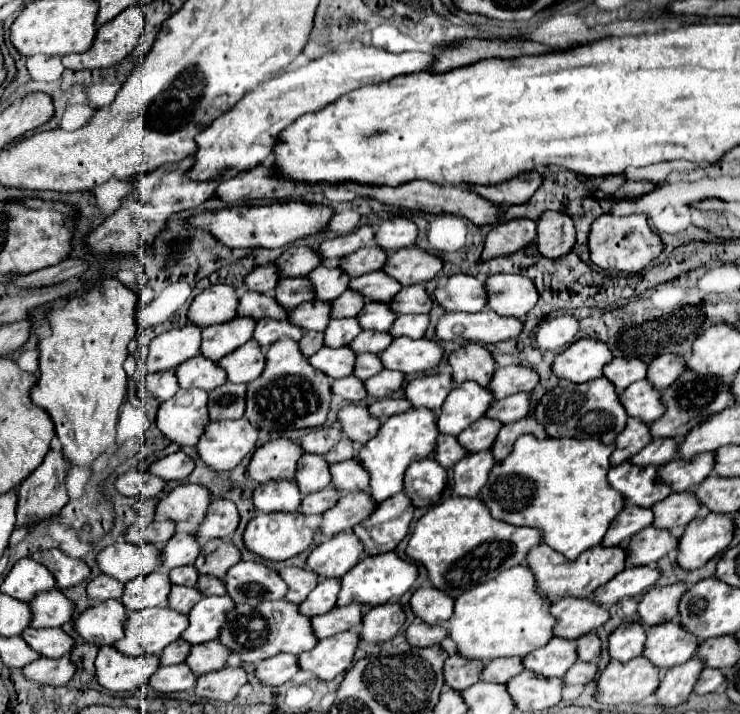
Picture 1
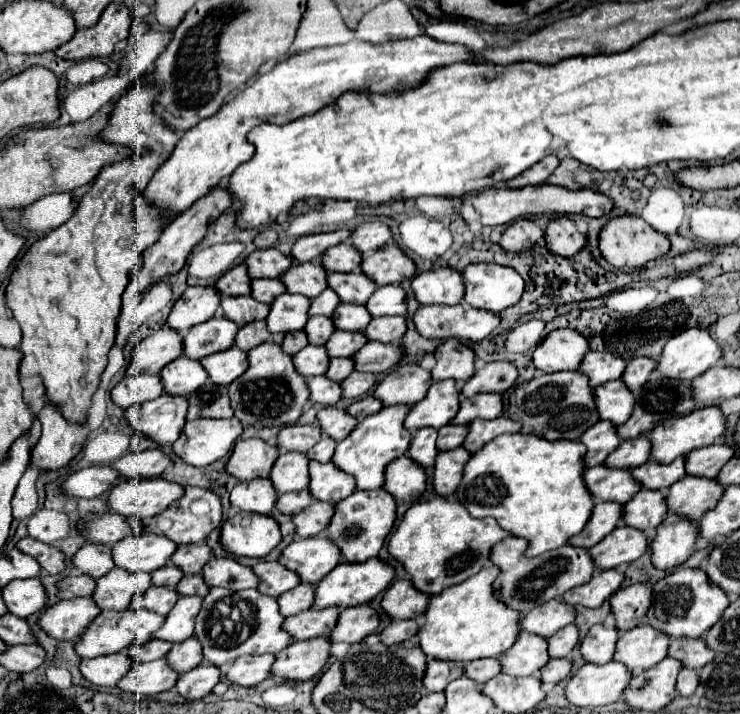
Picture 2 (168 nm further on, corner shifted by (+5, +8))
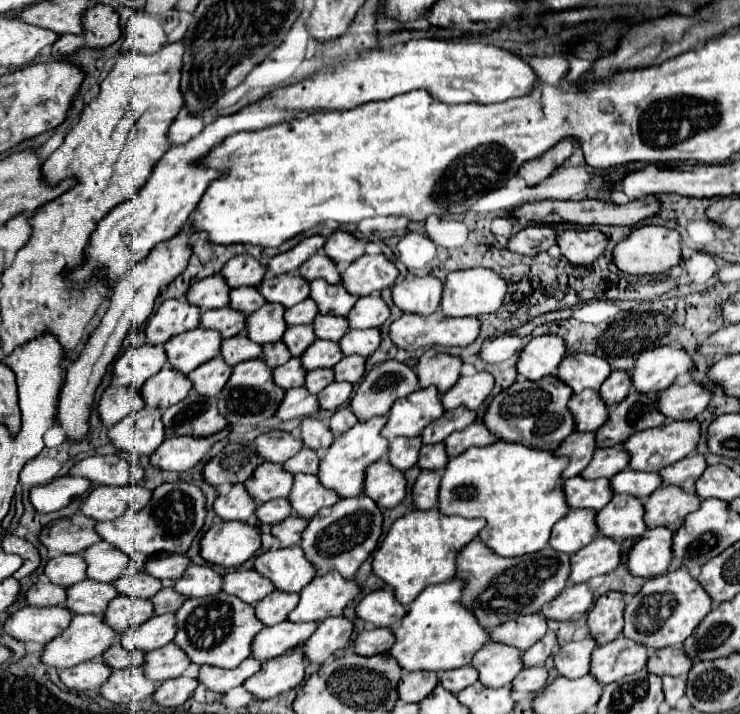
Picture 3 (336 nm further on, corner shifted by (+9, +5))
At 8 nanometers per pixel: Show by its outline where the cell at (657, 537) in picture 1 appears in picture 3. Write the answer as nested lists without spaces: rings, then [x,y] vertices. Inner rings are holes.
[[[596,536],[590,544],[570,556],[570,576],[572,584],[586,582],[598,574],[608,574],[620,564],[620,544],[610,538]]]

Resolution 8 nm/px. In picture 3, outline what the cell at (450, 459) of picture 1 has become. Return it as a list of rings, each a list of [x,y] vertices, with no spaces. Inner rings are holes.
[[[394,438],[390,442],[390,450],[388,450],[388,462],[404,472],[408,468],[412,468],[416,464],[418,458],[418,450],[420,450],[422,442],[420,438]]]

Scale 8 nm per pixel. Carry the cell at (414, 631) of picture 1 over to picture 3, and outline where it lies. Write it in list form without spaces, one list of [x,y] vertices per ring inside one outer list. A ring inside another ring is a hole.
[[[370,628],[370,630],[364,630],[354,640],[354,650],[360,656],[386,654],[388,646],[392,646],[392,630],[388,630],[388,628]]]

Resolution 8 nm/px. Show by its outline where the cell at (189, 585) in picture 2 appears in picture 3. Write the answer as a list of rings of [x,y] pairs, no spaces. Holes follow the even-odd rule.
[[[164,586],[156,596],[150,598],[154,604],[154,616],[156,614],[168,614],[168,612],[176,612],[180,608],[180,604],[184,604],[184,598],[180,598],[180,594],[174,594],[174,590],[168,590],[168,586]]]

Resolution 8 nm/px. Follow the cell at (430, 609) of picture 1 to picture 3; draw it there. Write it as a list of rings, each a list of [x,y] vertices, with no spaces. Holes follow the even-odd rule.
[[[382,588],[376,592],[370,592],[364,596],[356,606],[356,616],[364,622],[370,622],[376,628],[388,628],[392,624],[398,624],[400,618],[404,618],[404,606],[392,598],[392,590]]]

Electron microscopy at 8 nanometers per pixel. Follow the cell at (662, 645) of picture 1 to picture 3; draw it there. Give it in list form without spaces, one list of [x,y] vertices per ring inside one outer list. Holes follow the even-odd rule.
[[[624,636],[598,646],[592,652],[590,662],[590,676],[594,676],[600,684],[616,682],[628,674],[640,672],[646,668],[648,650],[636,642],[628,642]]]

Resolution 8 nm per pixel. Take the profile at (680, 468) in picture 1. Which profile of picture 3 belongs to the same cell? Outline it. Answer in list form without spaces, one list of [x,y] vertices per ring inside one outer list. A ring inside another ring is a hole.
[[[622,470],[610,480],[610,488],[614,494],[632,494],[640,500],[648,498],[656,488],[660,488],[660,476],[650,472],[638,472],[638,470]]]

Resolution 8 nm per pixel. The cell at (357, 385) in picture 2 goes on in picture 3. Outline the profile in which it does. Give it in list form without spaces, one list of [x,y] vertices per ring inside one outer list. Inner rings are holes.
[[[332,382],[318,394],[320,410],[336,410],[344,406],[350,398],[352,384],[350,382]]]

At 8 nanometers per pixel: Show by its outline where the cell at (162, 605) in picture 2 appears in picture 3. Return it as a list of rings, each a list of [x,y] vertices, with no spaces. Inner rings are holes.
[[[122,594],[112,598],[108,602],[106,612],[102,614],[104,622],[120,634],[128,630],[128,626],[144,624],[150,616],[152,616],[152,602],[142,598],[124,598]]]

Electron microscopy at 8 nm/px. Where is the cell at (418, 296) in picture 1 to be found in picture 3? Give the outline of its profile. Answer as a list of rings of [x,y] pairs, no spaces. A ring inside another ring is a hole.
[[[364,296],[356,300],[356,306],[346,314],[350,328],[378,328],[390,316],[388,306],[380,296]]]

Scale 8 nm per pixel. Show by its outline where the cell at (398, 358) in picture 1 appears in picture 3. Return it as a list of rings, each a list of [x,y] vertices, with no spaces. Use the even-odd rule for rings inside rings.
[[[342,358],[332,370],[334,370],[334,380],[336,382],[358,382],[364,376],[364,362],[366,358]]]

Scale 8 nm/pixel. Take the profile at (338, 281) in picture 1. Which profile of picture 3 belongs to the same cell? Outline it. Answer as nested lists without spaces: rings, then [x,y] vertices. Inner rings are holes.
[[[266,272],[262,284],[258,286],[258,292],[266,302],[282,304],[284,308],[292,308],[294,304],[308,298],[308,286],[310,282],[300,278],[298,274],[270,274]]]

